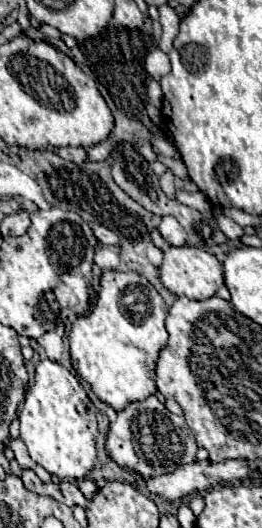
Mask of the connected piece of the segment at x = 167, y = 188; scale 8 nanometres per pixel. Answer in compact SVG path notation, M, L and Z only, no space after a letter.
M171 169L161 175L161 189L167 193L167 197L175 197L175 173Z

